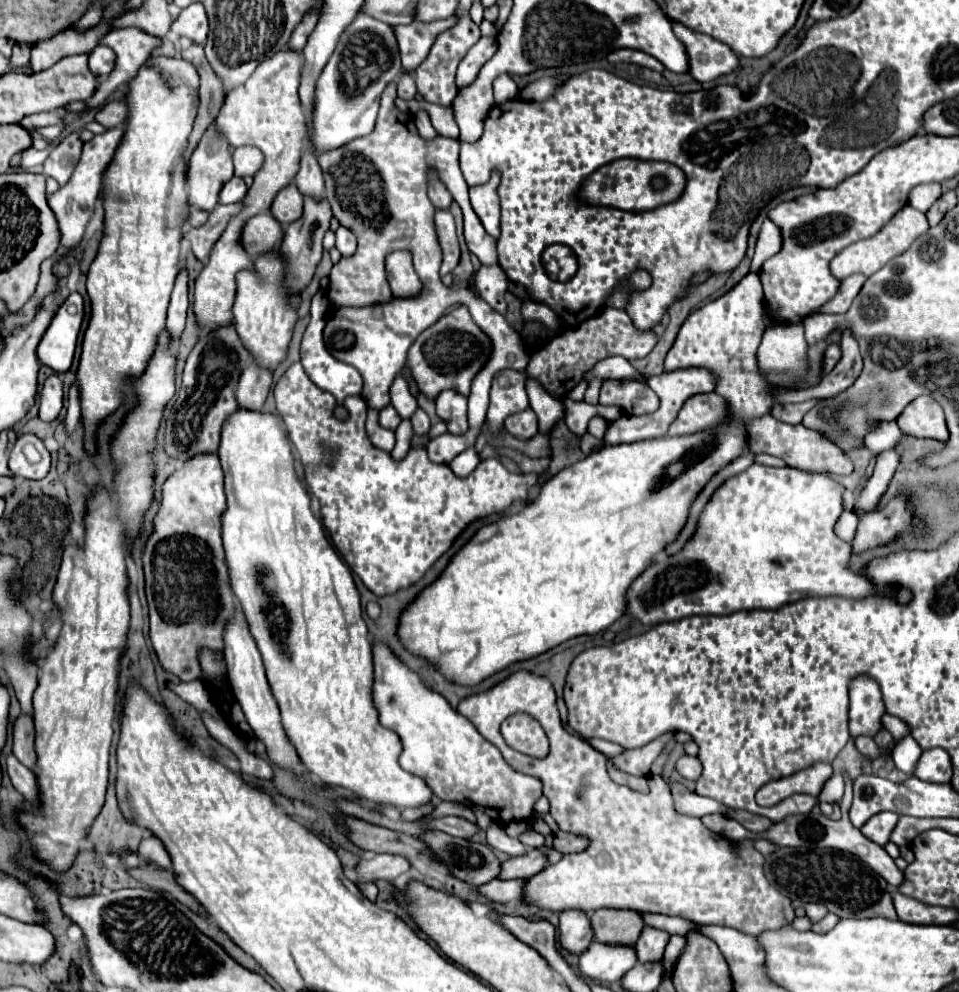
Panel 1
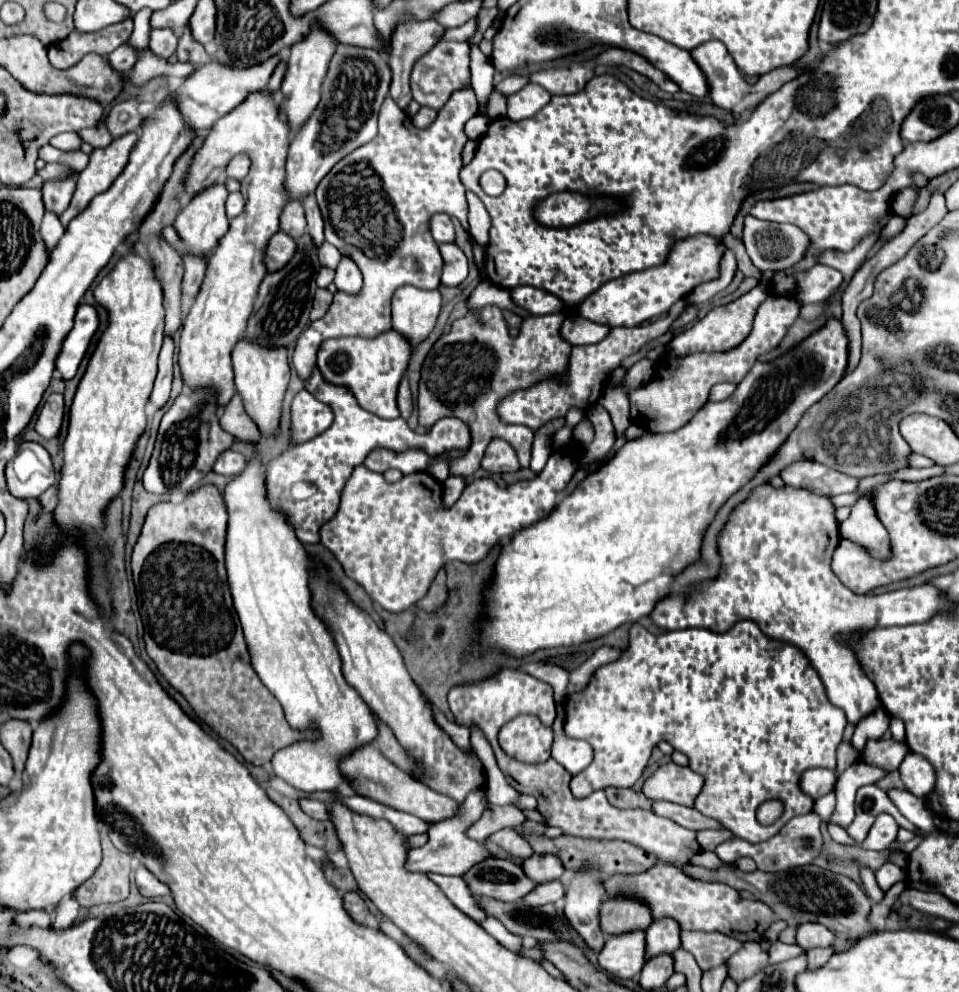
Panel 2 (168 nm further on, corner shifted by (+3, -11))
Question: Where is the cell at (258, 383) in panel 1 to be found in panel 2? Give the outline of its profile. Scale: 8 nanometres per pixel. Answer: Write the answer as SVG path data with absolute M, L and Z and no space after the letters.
M237 395L231 399L229 407L225 407L223 415L219 417L219 425L231 433L237 441L249 443L249 445L257 445L261 439L261 433L257 429L257 425L249 419L249 415L245 415L245 409L241 407L241 399L237 399Z

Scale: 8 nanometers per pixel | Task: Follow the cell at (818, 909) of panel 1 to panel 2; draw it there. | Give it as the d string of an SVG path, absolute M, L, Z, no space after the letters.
M803 923L803 925L797 927L795 941L803 949L831 947L835 943L835 935L821 923Z

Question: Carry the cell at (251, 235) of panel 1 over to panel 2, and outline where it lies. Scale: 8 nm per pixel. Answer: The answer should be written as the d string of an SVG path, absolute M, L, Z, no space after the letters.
M277 231L273 235L273 239L269 241L267 247L267 255L265 255L265 265L267 271L279 271L281 267L285 267L285 263L289 263L289 259L295 255L297 251L297 243L283 231Z

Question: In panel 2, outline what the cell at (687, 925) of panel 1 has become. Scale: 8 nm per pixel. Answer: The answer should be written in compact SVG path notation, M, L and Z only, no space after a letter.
M683 931L681 933L681 947L689 951L695 959L697 965L703 971L709 971L713 967L719 967L729 961L733 953L741 947L739 939L733 939L723 933L693 933L693 931Z

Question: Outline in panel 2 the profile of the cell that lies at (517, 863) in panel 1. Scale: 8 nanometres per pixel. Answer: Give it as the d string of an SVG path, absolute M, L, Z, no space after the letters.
M531 855L523 861L525 873L529 875L529 879L533 879L535 883L547 883L553 879L559 879L565 873L565 867L561 863L561 859L557 859L557 855Z

